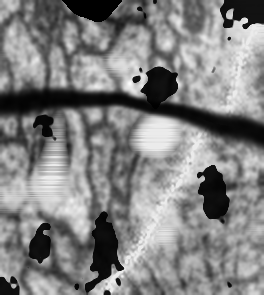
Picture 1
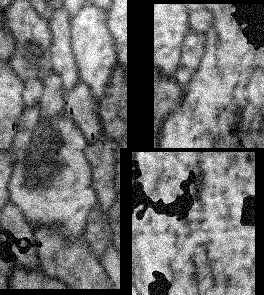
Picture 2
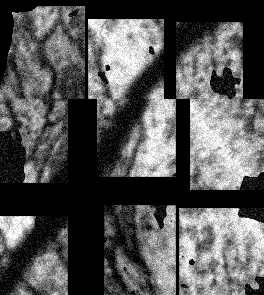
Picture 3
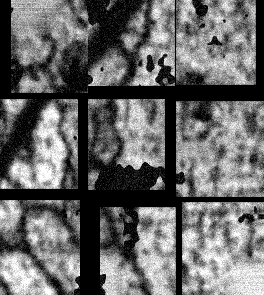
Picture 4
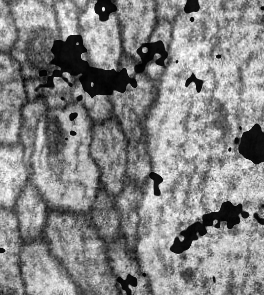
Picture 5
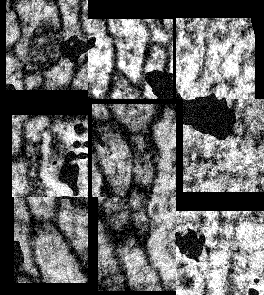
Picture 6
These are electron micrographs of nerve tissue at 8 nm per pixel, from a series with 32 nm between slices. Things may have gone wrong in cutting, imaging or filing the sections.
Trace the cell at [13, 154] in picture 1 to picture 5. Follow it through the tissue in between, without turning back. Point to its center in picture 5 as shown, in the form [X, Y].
[9, 176]

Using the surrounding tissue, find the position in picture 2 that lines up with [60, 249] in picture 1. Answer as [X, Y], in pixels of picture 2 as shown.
[45, 252]

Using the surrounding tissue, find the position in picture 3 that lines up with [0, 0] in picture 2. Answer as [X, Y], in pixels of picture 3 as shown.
[37, 35]

